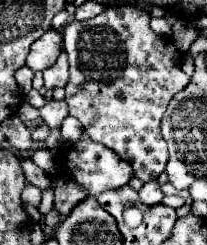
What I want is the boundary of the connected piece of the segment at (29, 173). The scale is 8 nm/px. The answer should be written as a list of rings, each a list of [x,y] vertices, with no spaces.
[[[22,160],[22,170],[26,174],[26,180],[34,186],[38,186],[40,190],[48,190],[50,188],[50,178],[46,176],[46,172],[42,168],[38,168],[32,160]]]

